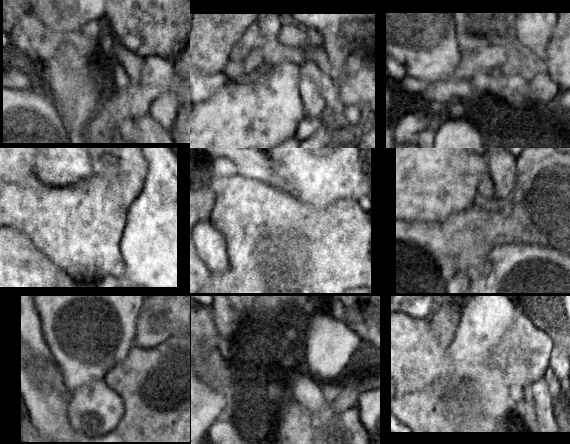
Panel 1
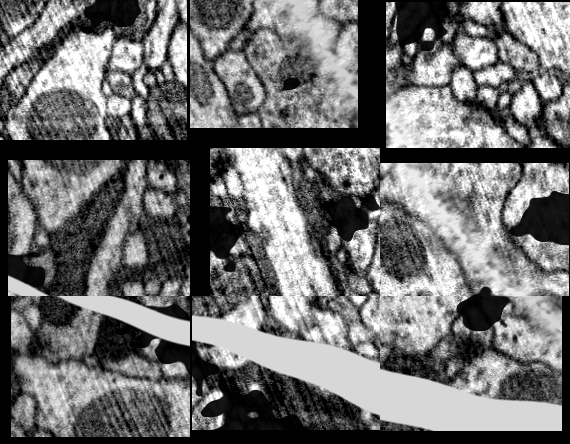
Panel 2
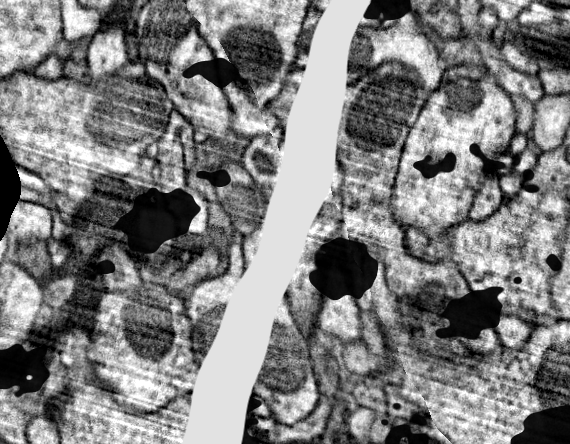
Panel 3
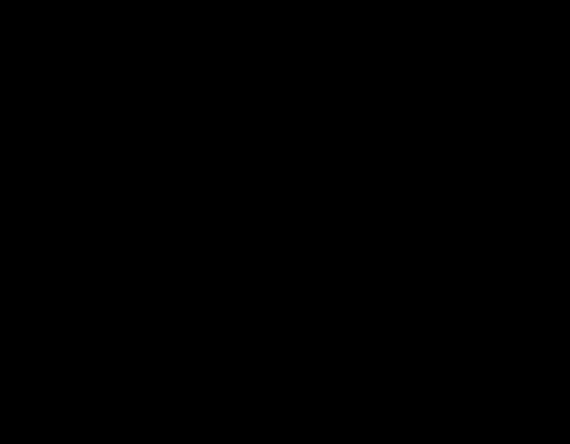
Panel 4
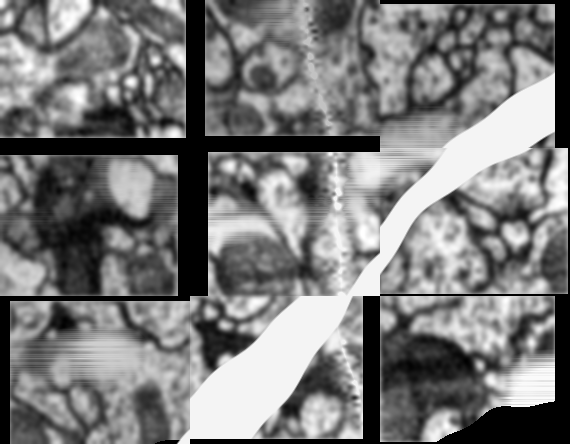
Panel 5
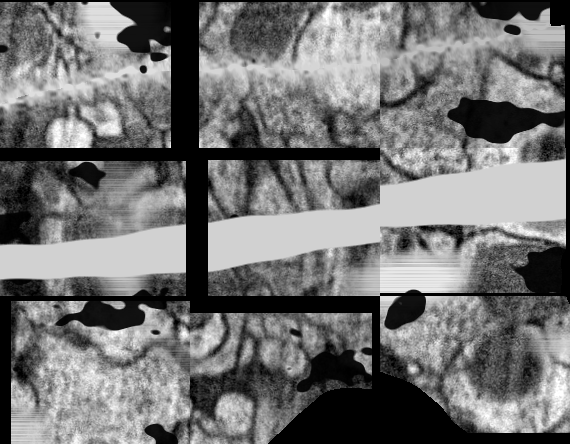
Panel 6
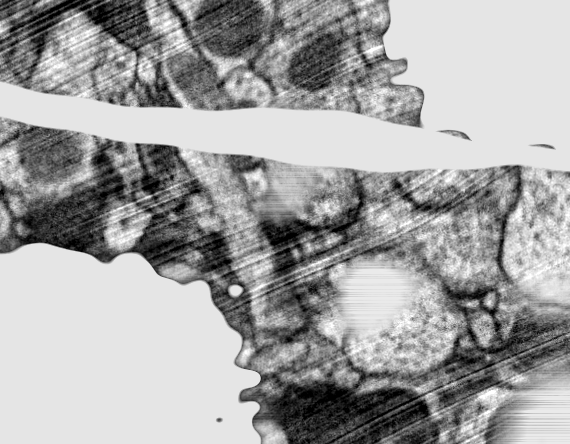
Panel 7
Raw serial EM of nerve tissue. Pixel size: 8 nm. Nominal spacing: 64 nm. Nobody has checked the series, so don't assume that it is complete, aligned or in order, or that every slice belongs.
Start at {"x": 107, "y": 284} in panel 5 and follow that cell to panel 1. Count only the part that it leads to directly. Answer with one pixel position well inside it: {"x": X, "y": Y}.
{"x": 319, "y": 152}

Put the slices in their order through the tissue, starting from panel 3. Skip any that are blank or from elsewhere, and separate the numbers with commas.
3, 6, 5, 1, 7, 2

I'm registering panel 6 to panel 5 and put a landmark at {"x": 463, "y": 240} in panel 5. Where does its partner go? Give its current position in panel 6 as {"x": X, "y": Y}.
{"x": 390, "y": 249}

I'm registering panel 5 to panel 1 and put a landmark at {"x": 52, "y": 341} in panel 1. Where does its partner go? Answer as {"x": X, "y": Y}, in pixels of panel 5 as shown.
{"x": 215, "y": 8}

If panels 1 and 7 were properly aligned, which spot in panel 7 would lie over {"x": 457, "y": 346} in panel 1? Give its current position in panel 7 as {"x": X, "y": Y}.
{"x": 43, "y": 66}

